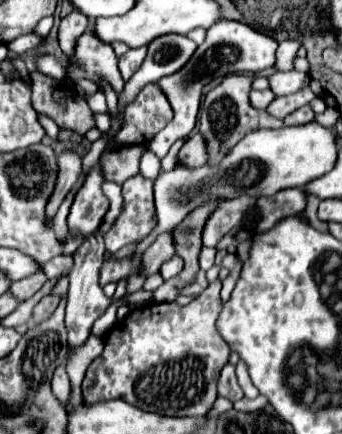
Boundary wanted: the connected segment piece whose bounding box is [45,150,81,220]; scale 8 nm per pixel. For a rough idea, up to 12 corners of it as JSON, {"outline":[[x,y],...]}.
{"outline":[[67,150],[57,158],[59,174],[45,206],[53,220],[65,194],[81,174],[81,158]]}

